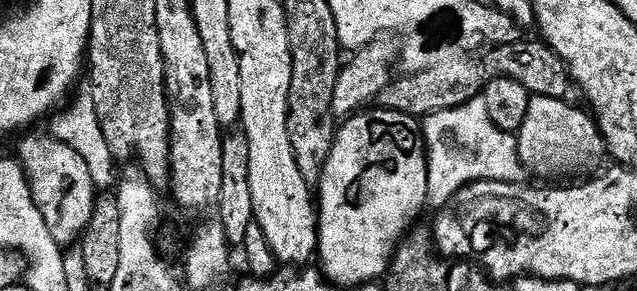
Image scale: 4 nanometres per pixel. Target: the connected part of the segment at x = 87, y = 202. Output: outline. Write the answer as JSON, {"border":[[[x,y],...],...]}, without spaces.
{"border":[[[28,133],[29,136],[20,144],[17,158],[53,240],[60,246],[69,246],[76,243],[88,227],[97,199],[97,188],[85,160],[72,145],[47,134],[33,133]]]}

